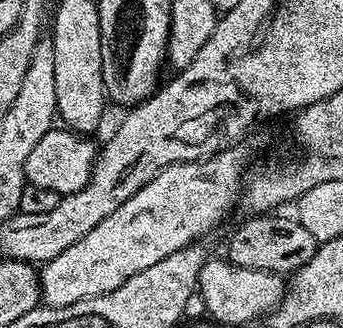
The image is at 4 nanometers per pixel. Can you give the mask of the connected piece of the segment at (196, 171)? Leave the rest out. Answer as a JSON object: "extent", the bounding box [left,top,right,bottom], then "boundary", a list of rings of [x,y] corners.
{"extent":[39,148,245,306],"boundary":[[[223,148],[212,158],[203,158],[200,162],[182,162],[165,167],[160,174],[153,176],[145,188],[141,188],[117,212],[112,212],[93,228],[77,244],[65,248],[61,256],[42,263],[39,276],[41,298],[49,306],[68,306],[77,304],[77,300],[89,300],[93,296],[101,296],[105,292],[113,292],[129,280],[129,276],[137,276],[137,272],[145,272],[145,268],[157,264],[157,260],[165,260],[173,252],[198,243],[214,226],[223,222],[223,217],[230,212],[241,198],[245,165],[243,154],[239,148]]]}

